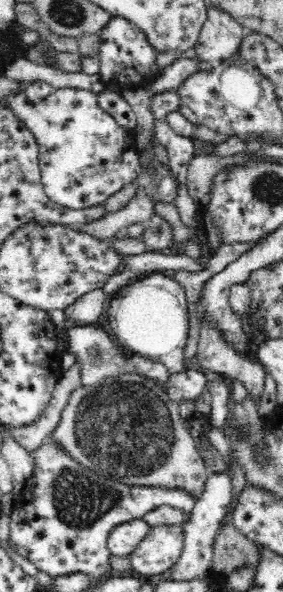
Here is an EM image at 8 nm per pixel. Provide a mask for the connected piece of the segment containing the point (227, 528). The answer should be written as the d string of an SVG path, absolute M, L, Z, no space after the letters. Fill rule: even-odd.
M226 513L222 524L211 546L213 569L218 574L227 575L242 565L256 568L256 544L233 525L230 513Z

